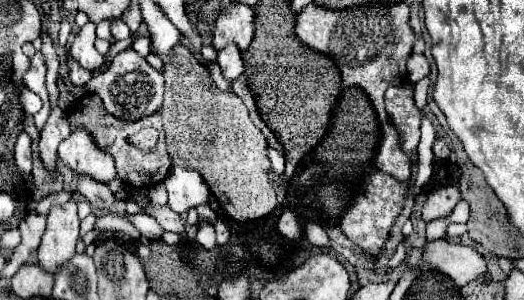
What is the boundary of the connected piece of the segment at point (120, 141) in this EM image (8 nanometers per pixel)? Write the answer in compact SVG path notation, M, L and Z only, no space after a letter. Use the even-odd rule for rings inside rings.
M86 93L82 99L78 99L74 103L74 107L68 111L68 121L70 121L70 127L76 129L76 127L84 127L92 133L92 137L96 139L96 143L100 145L100 149L108 151L114 159L116 159L116 171L118 171L118 177L134 187L150 187L158 181L162 181L168 171L170 171L170 165L172 165L172 159L166 151L166 141L164 141L164 131L162 131L162 115L160 111L152 113L152 115L144 115L142 119L136 119L136 121L124 121L124 119L118 119L118 117L112 117L100 97L96 97L94 93ZM144 127L154 127L160 131L160 137L158 137L158 145L152 149L152 151L142 151L138 149L136 145L130 143L130 135L134 135L136 131L144 129Z

